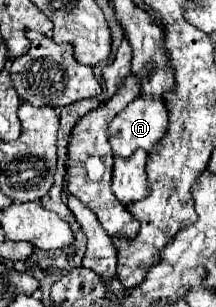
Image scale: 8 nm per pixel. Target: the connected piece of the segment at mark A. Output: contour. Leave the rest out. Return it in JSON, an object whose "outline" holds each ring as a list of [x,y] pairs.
{"outline":[[[135,97],[119,115],[113,117],[109,123],[109,145],[113,149],[113,157],[131,157],[137,149],[145,149],[149,155],[155,151],[155,147],[165,137],[169,125],[167,107],[159,97]]]}

